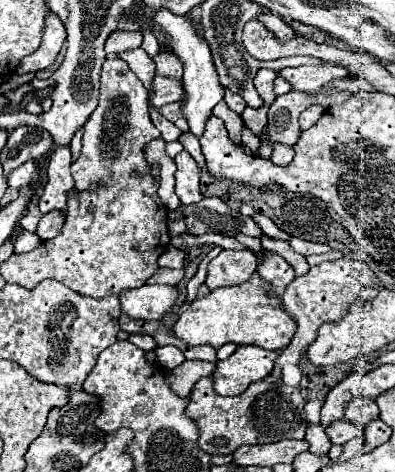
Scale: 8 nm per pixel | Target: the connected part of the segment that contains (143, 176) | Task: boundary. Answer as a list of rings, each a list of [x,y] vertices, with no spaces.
[[[107,58],[101,70],[101,94],[99,106],[89,116],[83,132],[83,150],[79,160],[71,166],[75,178],[75,196],[67,200],[67,216],[63,230],[57,238],[41,242],[35,250],[27,254],[13,254],[1,264],[1,276],[9,284],[19,284],[23,288],[35,288],[39,282],[53,278],[67,288],[101,298],[109,294],[121,294],[123,290],[139,288],[157,272],[157,258],[169,246],[167,232],[167,208],[161,202],[157,190],[159,180],[151,174],[151,166],[145,160],[145,144],[159,138],[159,130],[149,118],[147,90],[141,80],[129,70],[129,66],[119,58]]]

